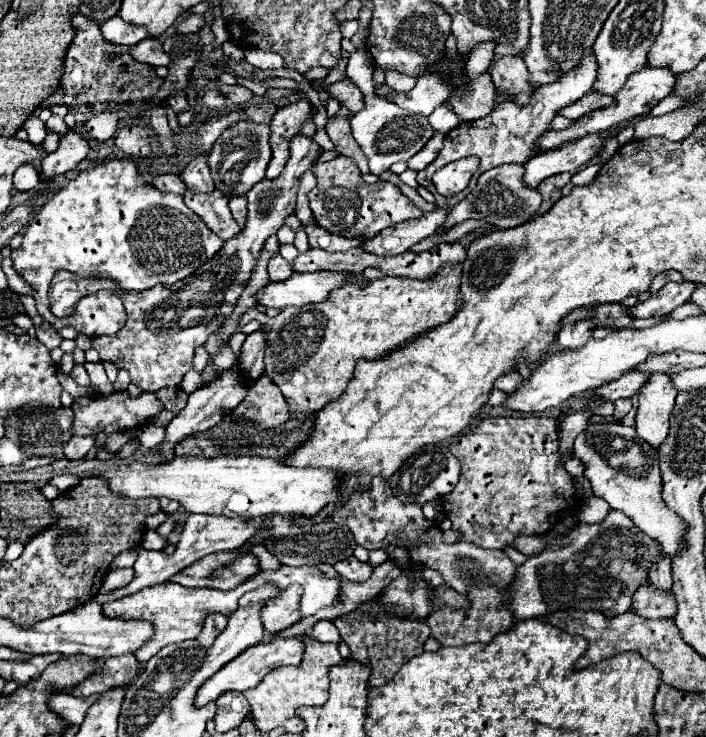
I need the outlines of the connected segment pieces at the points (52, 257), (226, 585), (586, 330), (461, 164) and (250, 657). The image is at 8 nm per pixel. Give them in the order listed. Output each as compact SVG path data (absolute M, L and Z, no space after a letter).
M113 159L103 165L81 171L75 179L71 179L63 189L59 189L29 221L27 231L23 235L23 243L19 249L11 253L15 271L33 287L33 299L37 301L39 315L53 325L55 329L73 327L77 333L87 337L99 335L115 335L125 325L125 307L121 297L115 291L97 293L97 307L93 309L77 309L75 315L57 319L49 309L49 283L57 269L65 269L75 273L77 277L99 277L111 279L117 283L121 291L141 291L149 289L157 283L175 283L185 279L201 267L201 263L209 261L223 245L209 227L183 203L181 195L161 193L153 185L149 185L141 173L137 171L135 161L131 159Z
M233 551L233 553L207 555L205 559L199 559L197 563L173 575L171 581L185 587L209 587L229 591L231 587L245 583L245 579L253 577L255 573L257 573L257 559L253 559L253 555L249 553L241 555Z
M579 321L579 323L565 325L559 331L559 335L557 335L559 349L577 349L577 347L583 347L585 341L589 341L593 329L595 327L593 327L591 321Z
M460 159L438 170L433 177L437 193L443 197L453 197L463 191L471 177L475 175L479 163L477 159Z
M297 637L297 639L277 639L277 641L271 641L271 643L259 643L255 647L249 647L237 659L229 661L225 667L221 667L221 671L217 671L209 681L205 681L201 685L201 689L195 695L193 705L195 707L203 707L203 705L207 705L211 701L217 701L217 697L227 693L227 691L247 691L247 689L259 685L259 681L269 671L273 671L277 667L283 667L283 665L297 665L297 663L301 663L303 651L305 651L305 647L303 647L301 637Z

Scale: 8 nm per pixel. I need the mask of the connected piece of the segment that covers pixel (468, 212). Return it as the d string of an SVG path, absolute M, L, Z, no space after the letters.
M501 165L501 167L495 167L495 169L487 171L485 175L481 175L477 181L477 187L449 211L445 225L441 225L441 229L437 233L457 225L465 219L479 219L497 229L511 229L511 227L531 221L537 215L543 197L539 195L537 189L525 187L523 173L525 173L525 165Z

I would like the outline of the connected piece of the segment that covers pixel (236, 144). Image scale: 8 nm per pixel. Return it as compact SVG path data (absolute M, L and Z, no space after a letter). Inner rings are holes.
M237 121L233 127L225 129L223 135L213 145L211 153L207 155L215 187L221 189L227 197L233 197L233 195L245 195L255 183L265 179L265 171L271 161L269 137L271 137L269 125L253 121Z

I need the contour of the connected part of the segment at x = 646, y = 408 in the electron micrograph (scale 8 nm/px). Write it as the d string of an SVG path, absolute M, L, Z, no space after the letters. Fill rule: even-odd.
M653 373L639 389L637 409L637 435L651 443L655 449L669 433L669 415L675 405L677 389L667 373Z

